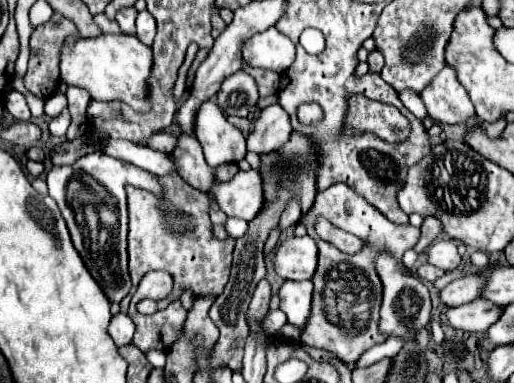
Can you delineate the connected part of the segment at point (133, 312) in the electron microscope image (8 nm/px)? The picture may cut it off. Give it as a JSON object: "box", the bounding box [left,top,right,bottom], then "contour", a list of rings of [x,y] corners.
{"box":[128,299,188,353],"contour":[[[131,299],[128,315],[136,325],[134,345],[142,353],[148,353],[152,349],[168,353],[172,343],[178,339],[178,333],[184,325],[186,313],[188,311],[182,307],[182,303],[174,301],[164,311],[158,311],[154,315],[146,317],[146,315],[138,313],[136,299]]]}

